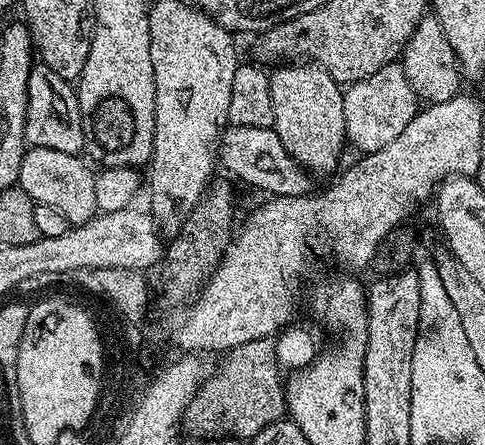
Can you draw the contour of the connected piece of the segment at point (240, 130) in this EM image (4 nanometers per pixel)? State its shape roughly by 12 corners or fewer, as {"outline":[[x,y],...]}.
{"outline":[[230,127],[220,165],[270,197],[304,197],[311,174],[273,127]]}

